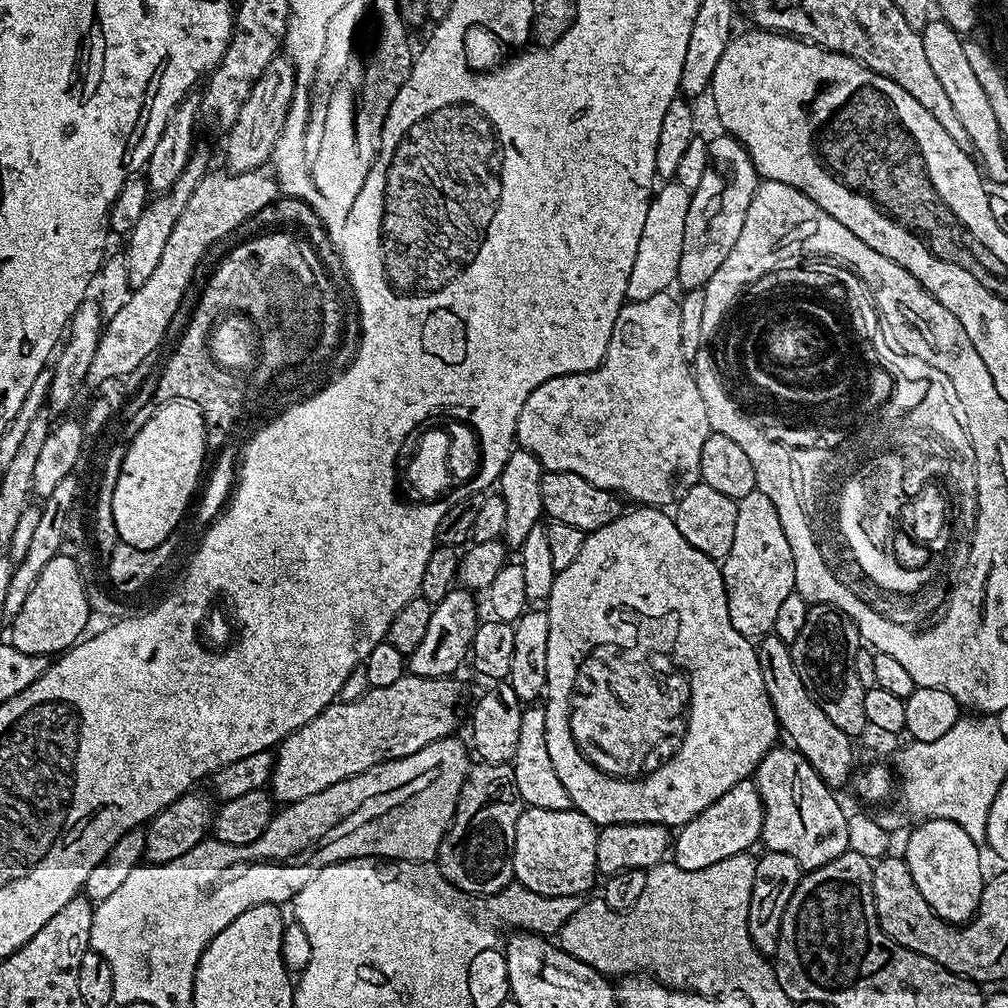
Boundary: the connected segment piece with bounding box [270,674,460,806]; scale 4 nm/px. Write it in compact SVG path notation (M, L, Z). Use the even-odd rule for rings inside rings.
M405 674L385 688L369 688L356 701L333 702L322 709L310 722L296 728L280 741L274 752L274 767L270 781L270 792L281 805L287 806L310 794L318 794L351 776L362 774L376 764L387 760L406 758L430 742L451 736L457 730L456 715L460 712L460 688L452 678L422 678Z

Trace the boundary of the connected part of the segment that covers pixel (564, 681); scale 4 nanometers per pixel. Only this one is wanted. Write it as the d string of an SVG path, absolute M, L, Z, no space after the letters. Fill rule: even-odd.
M636 506L633 509L633 512L625 511L614 522L587 533L584 537L582 550L578 550L578 558L574 558L574 562L570 562L570 566L566 566L566 570L556 573L552 593L546 601L546 611L550 622L550 646L546 650L546 678L548 679L546 701L548 700L548 704L543 705L546 714L546 746L550 749L550 762L554 762L554 770L558 770L558 778L562 778L562 786L566 786L566 794L570 794L572 808L586 814L586 818L590 818L593 824L597 826L605 824L664 824L670 830L676 830L690 823L698 814L702 814L702 810L706 810L706 806L710 806L715 800L722 798L722 794L726 794L726 790L730 790L738 782L749 779L755 773L756 767L760 765L764 755L777 743L778 725L774 710L770 706L770 698L766 694L766 682L762 682L762 670L758 666L758 658L756 657L757 645L749 637L734 630L734 626L730 622L730 610L728 609L721 565L706 554L702 554L702 550L694 550L694 546L690 546L690 542L686 542L686 538L682 538L682 534L678 534L676 521L669 513L668 516L664 513L667 511L656 506Z

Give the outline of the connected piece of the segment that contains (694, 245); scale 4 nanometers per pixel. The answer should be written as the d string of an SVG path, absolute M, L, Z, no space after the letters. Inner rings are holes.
M727 134L708 140L708 165L702 182L691 189L692 201L686 210L686 230L682 230L682 258L678 258L676 284L681 289L704 288L714 278L718 266L730 258L738 234L742 234L742 222L746 222L746 210L750 210L750 198L758 183L758 173L750 154L734 137Z

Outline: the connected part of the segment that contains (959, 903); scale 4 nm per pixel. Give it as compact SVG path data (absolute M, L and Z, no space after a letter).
M922 820L915 826L902 858L914 878L914 886L918 886L918 894L948 923L967 924L976 914L986 883L986 872L980 869L981 845L976 844L958 822Z

